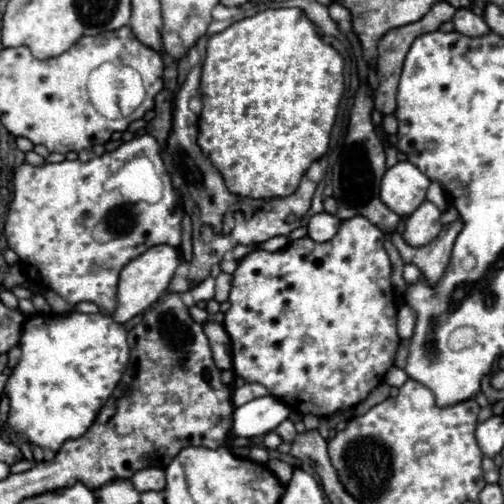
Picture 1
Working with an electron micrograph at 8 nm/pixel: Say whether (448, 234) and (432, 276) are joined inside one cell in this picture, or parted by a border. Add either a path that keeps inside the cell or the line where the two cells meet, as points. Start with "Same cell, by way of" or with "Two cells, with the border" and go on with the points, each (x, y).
Same cell, by way of (436, 255)

